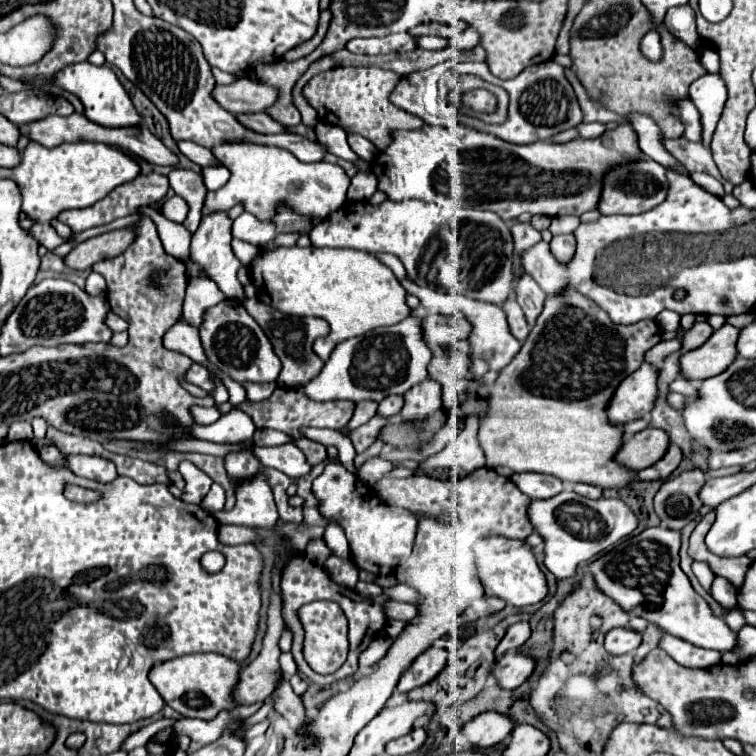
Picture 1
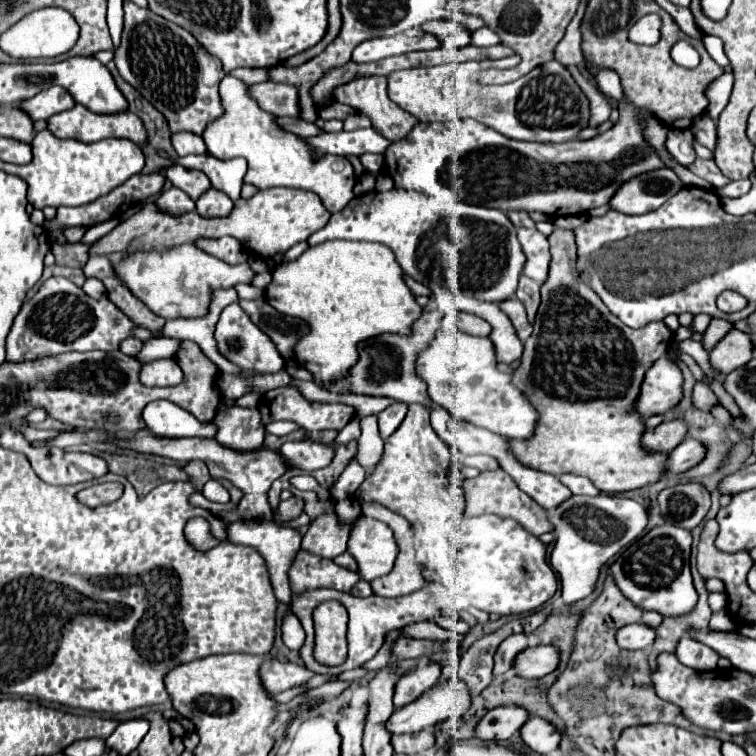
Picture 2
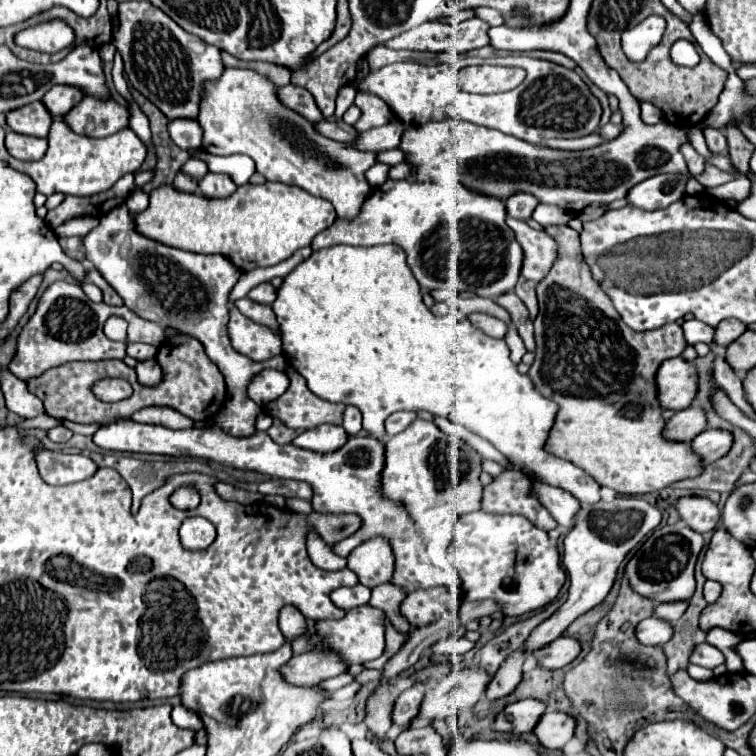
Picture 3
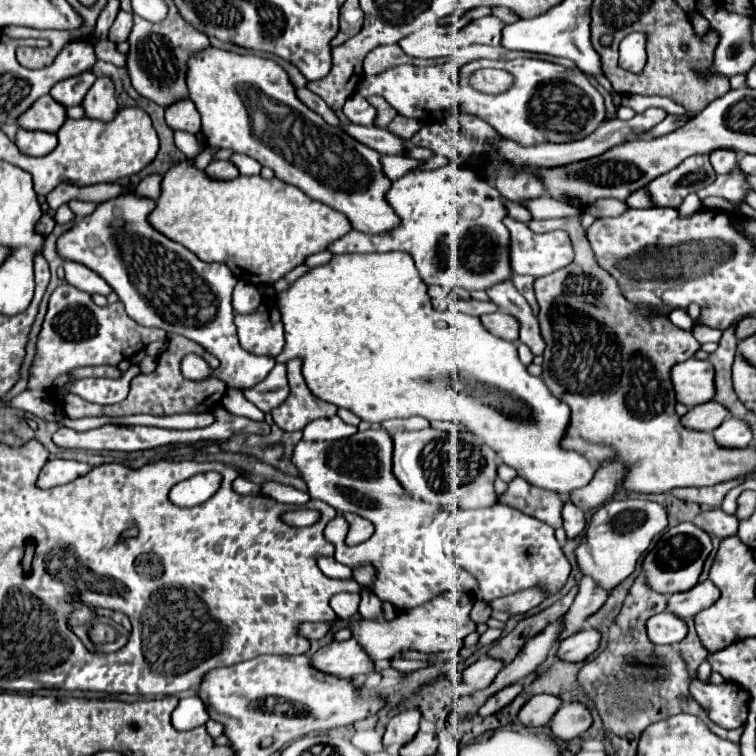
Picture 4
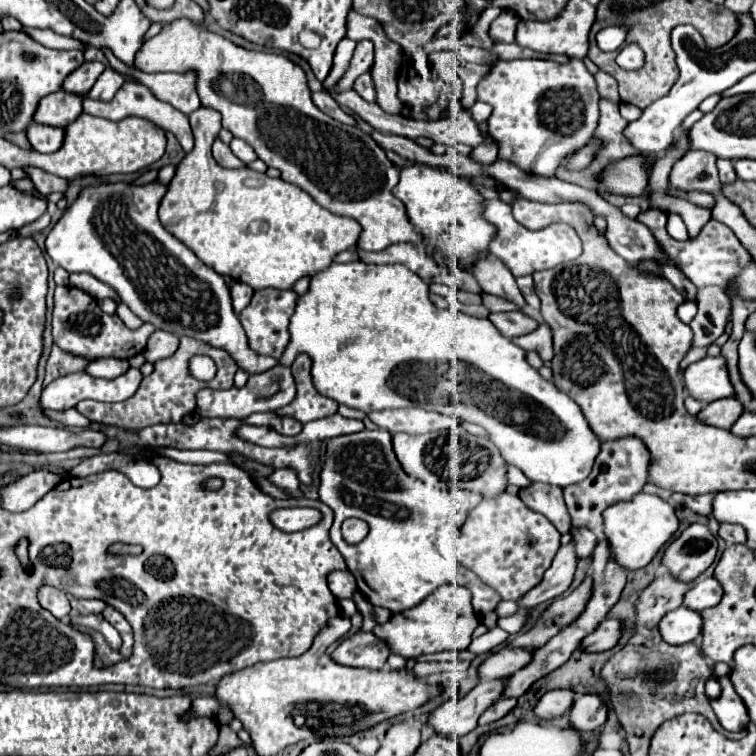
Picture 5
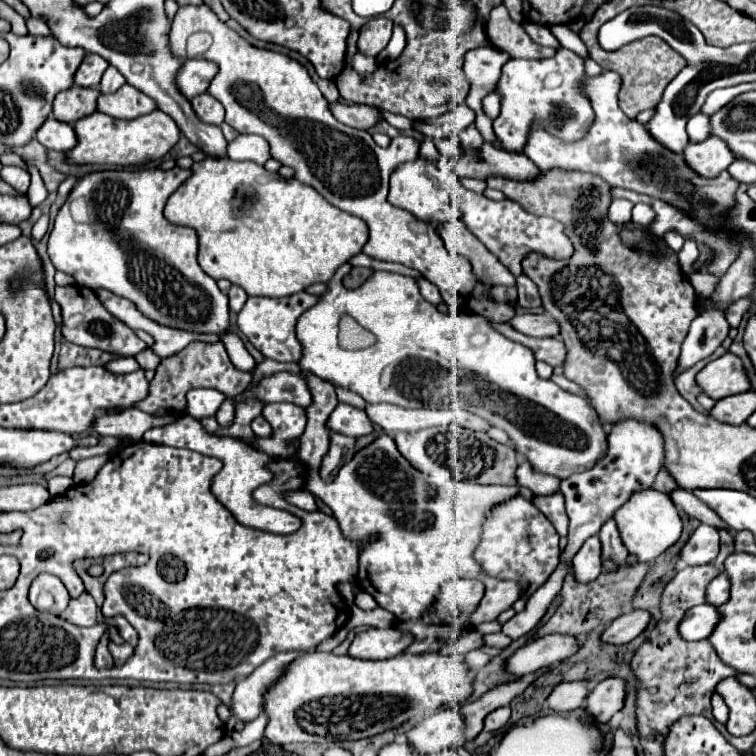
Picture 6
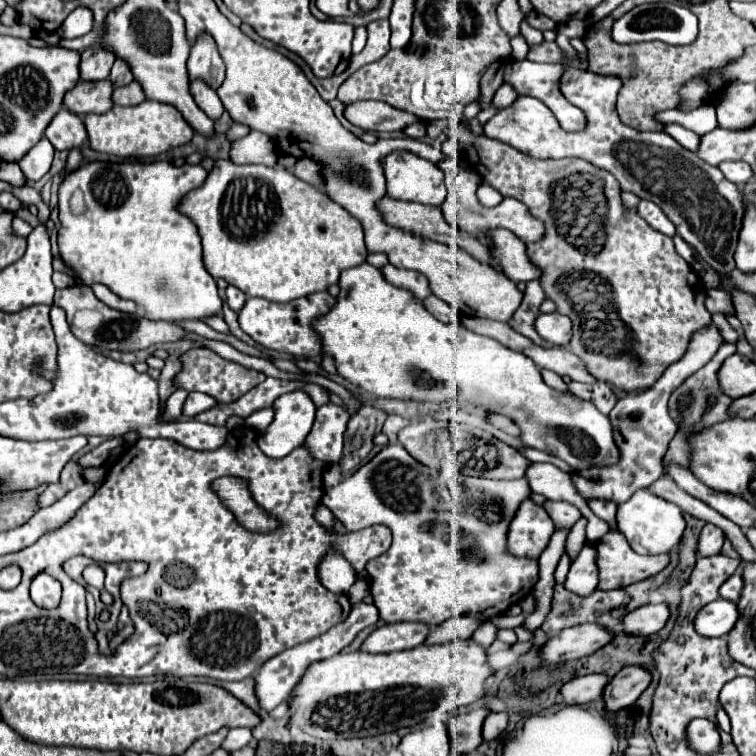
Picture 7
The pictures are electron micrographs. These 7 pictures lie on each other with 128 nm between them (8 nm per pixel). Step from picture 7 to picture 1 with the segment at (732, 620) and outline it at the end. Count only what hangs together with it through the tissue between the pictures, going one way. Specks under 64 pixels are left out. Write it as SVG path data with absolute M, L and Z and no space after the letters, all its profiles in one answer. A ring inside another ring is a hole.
M612 628L606 634L606 652L620 656L620 654L630 654L634 652L642 642L642 634L634 632L632 628Z

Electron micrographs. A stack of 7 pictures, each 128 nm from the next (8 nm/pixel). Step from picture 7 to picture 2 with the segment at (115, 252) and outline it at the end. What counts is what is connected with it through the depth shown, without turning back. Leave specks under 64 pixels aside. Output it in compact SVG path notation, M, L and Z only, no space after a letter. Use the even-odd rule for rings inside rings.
M194 244L172 248L172 252L136 250L132 254L124 254L114 262L114 272L116 278L120 278L120 282L138 300L142 300L156 316L162 316L166 320L204 316L216 288L234 288L242 282L250 284L254 276L248 262L236 266L226 264L220 258L196 248ZM226 406L216 414L212 420L216 424L216 440L234 450L256 450L264 442L265 426L261 423L261 414L258 407L241 408L239 406Z

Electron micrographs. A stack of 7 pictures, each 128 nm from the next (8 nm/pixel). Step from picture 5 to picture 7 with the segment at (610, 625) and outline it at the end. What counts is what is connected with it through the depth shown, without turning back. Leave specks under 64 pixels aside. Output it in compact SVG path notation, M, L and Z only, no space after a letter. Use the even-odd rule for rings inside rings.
M646 604L624 618L624 632L634 636L648 636L660 632L670 618L668 604Z

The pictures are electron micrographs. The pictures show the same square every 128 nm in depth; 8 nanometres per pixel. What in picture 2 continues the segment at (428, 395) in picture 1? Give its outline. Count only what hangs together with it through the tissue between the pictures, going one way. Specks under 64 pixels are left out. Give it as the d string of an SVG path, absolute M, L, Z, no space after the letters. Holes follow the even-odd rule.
M410 404L408 416L386 440L380 464L376 464L372 476L366 476L356 492L362 502L376 502L410 522L416 562L432 568L440 576L440 582L444 582L444 574L450 574L450 546L444 546L442 540L436 540L434 536L450 534L450 524L460 524L466 508L462 484L450 482L450 466L452 450L432 430L428 410L420 404Z

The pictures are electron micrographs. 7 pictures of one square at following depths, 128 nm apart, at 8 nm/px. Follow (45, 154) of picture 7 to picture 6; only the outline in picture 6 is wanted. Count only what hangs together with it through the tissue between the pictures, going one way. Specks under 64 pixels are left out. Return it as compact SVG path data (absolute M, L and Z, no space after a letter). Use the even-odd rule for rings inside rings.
M26 162L26 166L28 166L30 178L32 178L30 188L28 188L28 200L30 200L32 206L38 206L40 202L44 202L44 198L46 198L48 192L46 192L46 188L44 188L44 182L42 182L42 176L40 176L38 168L36 168L34 164L28 164L28 162Z

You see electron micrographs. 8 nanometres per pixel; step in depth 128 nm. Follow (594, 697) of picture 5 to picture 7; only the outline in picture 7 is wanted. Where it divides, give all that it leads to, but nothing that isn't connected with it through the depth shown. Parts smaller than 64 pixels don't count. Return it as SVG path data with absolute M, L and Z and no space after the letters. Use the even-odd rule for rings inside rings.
M638 664L622 668L604 688L602 698L606 702L606 710L618 712L620 708L632 706L640 698L640 694L650 686L650 682L652 674L646 668Z

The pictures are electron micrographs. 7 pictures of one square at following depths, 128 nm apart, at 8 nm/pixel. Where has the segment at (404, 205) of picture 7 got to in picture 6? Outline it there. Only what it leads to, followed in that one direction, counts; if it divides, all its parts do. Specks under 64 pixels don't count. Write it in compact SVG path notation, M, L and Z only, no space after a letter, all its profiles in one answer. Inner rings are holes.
M454 220L450 224L436 224L438 236L446 242L446 248L454 248L458 254L470 260L476 276L492 286L492 284L501 284L514 286L516 280L512 272L500 264L500 260L476 238L460 220Z

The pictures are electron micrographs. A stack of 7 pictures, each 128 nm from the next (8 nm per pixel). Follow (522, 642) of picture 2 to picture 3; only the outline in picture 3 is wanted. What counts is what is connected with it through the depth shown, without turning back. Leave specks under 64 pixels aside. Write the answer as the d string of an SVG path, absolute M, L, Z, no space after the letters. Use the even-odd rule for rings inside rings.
M522 650L514 652L498 670L498 674L492 678L490 686L486 688L486 700L498 700L500 696L508 696L508 692L516 690L516 686L522 680L522 664L526 654Z

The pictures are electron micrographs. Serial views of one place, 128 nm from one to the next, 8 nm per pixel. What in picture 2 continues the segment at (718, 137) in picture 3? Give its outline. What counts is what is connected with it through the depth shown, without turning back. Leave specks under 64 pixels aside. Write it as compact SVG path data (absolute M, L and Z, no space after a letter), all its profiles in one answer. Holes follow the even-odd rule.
M708 114L698 116L698 120L694 118L694 122L692 122L692 132L696 134L696 140L698 140L700 144L704 144L704 146L710 148L710 150L716 148L716 140L718 140L716 122L714 122Z

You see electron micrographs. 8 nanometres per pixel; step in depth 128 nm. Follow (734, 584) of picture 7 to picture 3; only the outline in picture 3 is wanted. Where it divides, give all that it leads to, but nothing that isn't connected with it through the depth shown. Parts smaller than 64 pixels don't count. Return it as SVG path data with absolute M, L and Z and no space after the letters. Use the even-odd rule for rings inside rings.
M706 580L706 584L704 584L704 600L706 600L708 604L716 602L716 600L718 600L718 596L720 596L720 590L722 590L722 586L720 586L718 582ZM682 600L682 602L668 602L668 604L658 604L656 606L656 616L662 618L662 620L668 620L668 622L676 622L688 608L688 602Z

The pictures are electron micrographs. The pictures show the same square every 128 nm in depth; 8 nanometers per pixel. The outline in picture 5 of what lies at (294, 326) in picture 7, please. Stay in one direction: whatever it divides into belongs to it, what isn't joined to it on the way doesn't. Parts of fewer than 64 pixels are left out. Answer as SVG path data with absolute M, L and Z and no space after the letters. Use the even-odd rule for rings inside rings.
M266 288L266 290L254 292L250 304L240 314L240 324L246 330L246 336L248 336L248 342L250 342L252 350L256 350L258 354L272 356L272 358L280 360L284 348L290 342L288 322L290 322L290 316L294 314L296 302L298 302L298 294L292 292L292 290L272 290L272 288Z

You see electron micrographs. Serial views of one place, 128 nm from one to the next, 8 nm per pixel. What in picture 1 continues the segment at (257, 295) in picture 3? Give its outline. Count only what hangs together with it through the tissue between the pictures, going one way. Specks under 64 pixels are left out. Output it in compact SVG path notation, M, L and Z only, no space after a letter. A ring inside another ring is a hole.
M210 212L208 216L202 218L198 230L192 234L192 244L190 244L190 258L200 264L208 276L220 286L220 290L226 294L230 300L244 300L244 288L236 278L236 270L240 268L240 260L232 252L232 218L226 212Z

